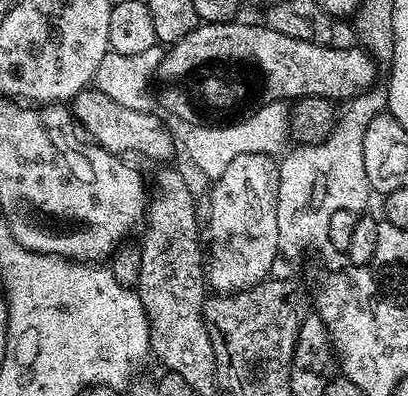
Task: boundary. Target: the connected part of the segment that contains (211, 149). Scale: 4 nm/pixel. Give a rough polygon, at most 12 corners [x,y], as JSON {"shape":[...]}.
{"shape":[[288,105],[192,127],[187,156],[208,178],[239,154],[282,153]]}

